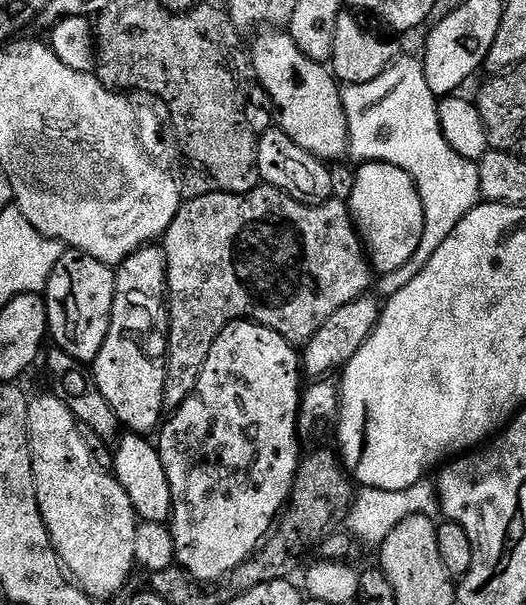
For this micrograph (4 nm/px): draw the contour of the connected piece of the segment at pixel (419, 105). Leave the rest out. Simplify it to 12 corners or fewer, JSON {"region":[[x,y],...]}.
{"region":[[421,57],[343,85],[349,157],[408,172],[424,236],[385,300],[428,268],[483,201],[478,164],[446,145]]}

